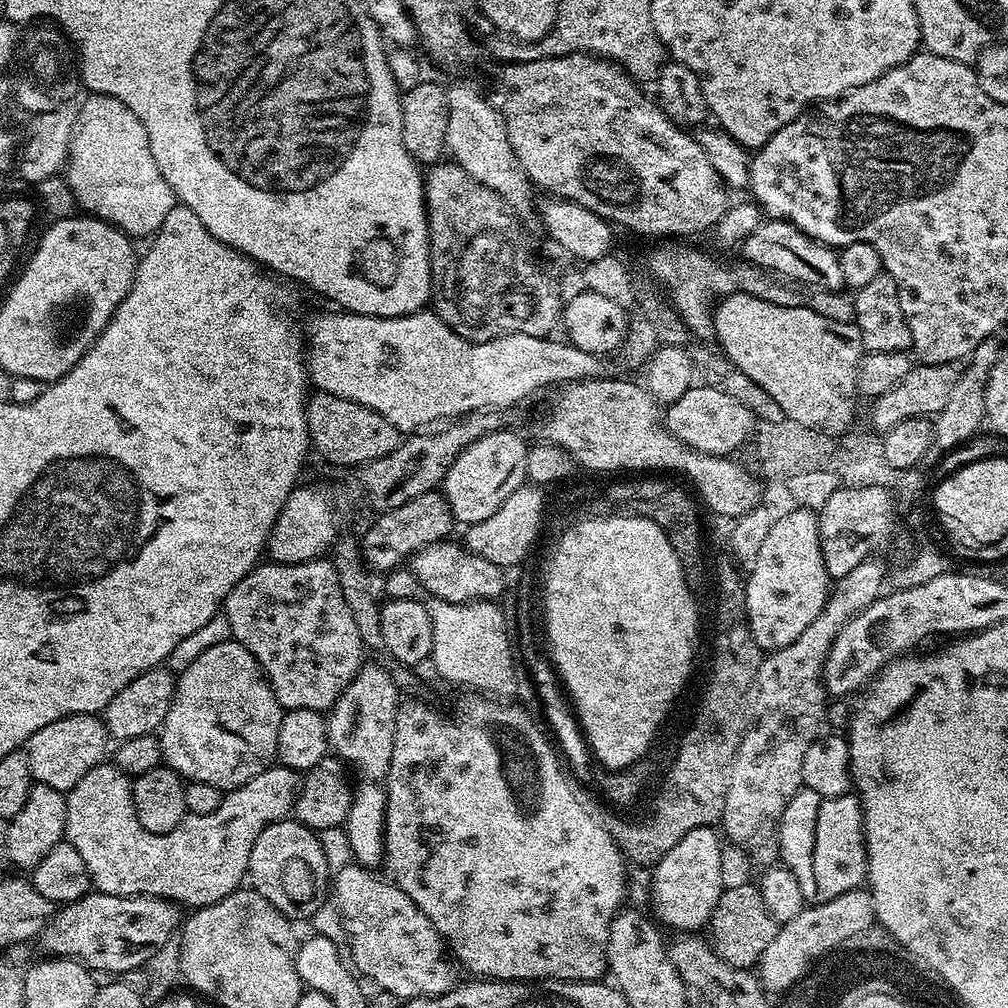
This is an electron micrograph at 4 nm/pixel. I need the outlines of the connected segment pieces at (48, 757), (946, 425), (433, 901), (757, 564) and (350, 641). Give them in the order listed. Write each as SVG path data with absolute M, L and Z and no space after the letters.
M99 715L58 718L50 722L50 726L42 726L42 730L34 733L27 742L33 781L67 794L90 774L90 770L94 770L94 766L102 763L109 751L108 744L110 748L108 730Z
M995 335L978 342L976 349L971 356L967 357L966 363L960 368L960 376L950 390L950 398L946 398L946 406L942 406L942 410L936 413L932 420L931 447L935 451L937 449L937 453L943 454L951 448L957 448L959 444L973 439L985 427L986 386L990 378L990 370L994 370L994 362L998 362L1000 357L1002 347L1000 339L999 335Z
M476 694L471 698L473 700L466 701L457 710L456 716L443 716L438 709L420 700L408 700L405 704L403 701L396 709L396 733L386 781L388 801L384 819L384 854L386 865L392 871L391 879L408 895L410 902L414 902L414 906L426 914L434 930L444 940L455 963L464 964L465 970L472 972L468 974L473 977L521 982L541 982L546 979L599 981L608 972L610 922L621 911L625 903L624 891L628 888L628 876L624 873L624 853L606 830L604 820L595 811L588 816L593 809L590 807L584 812L589 806L587 803L582 808L581 804L576 804L581 793L572 796L574 792L568 792L573 781L564 784L569 773L553 741L543 727L540 729L536 725L535 718L527 712L528 708L516 702L501 702L484 694Z
M800 507L770 527L745 579L745 606L754 642L765 653L790 646L818 618L828 601L830 577L822 558L820 521L811 508Z
M321 558L318 560L307 560L301 564L278 564L275 562L261 562L247 572L243 578L230 590L230 594L222 605L222 615L228 620L228 631L231 639L237 640L260 664L260 669L267 676L274 694L278 698L281 709L301 708L302 710L314 710L315 712L327 713L336 699L342 694L342 690L356 677L362 663L366 658L366 651L362 638L358 634L358 626L354 626L354 618L350 615L350 606L346 606L346 598L342 598L342 586L338 582L338 574L334 570L331 559Z

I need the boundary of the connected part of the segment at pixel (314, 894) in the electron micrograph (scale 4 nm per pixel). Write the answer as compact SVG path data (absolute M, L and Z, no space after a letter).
M285 818L266 825L262 834L254 838L247 879L251 887L262 894L262 898L266 898L266 902L274 905L283 916L312 918L330 888L330 863L317 833L295 818Z

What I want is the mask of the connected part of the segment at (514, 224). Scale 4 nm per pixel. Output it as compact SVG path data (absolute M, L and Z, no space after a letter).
M437 162L431 165L427 169L426 179L423 181L424 212L428 216L428 254L430 256L430 270L432 271L431 307L443 324L450 326L450 330L457 332L464 340L473 340L475 344L481 344L511 332L532 335L532 296L536 294L536 300L538 300L538 280L542 278L542 274L538 278L534 278L536 276L534 265L537 264L537 261L528 253L528 244L524 241L523 234L520 233L521 221L504 207L504 203L500 201L500 197L496 193L470 179L466 174L466 170L462 170L454 162L444 163Z

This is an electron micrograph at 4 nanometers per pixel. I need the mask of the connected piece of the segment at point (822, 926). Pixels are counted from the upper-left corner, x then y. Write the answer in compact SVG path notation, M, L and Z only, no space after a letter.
M864 886L838 894L838 898L825 904L808 904L798 918L790 918L790 922L779 925L770 946L762 950L758 965L760 983L769 993L787 993L817 961L833 953L838 942L847 943L874 923L877 923L874 898Z

